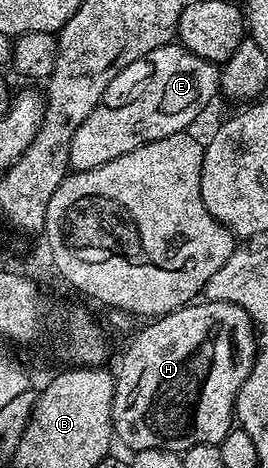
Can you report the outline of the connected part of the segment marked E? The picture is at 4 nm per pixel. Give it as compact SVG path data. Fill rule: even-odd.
M173 41L154 49L150 62L152 72L148 75L149 83L141 95L134 96L121 107L95 107L90 117L78 125L70 141L68 165L72 171L89 171L150 141L187 132L191 128L188 126L207 109L208 102L220 91L221 68L190 54L179 42Z

